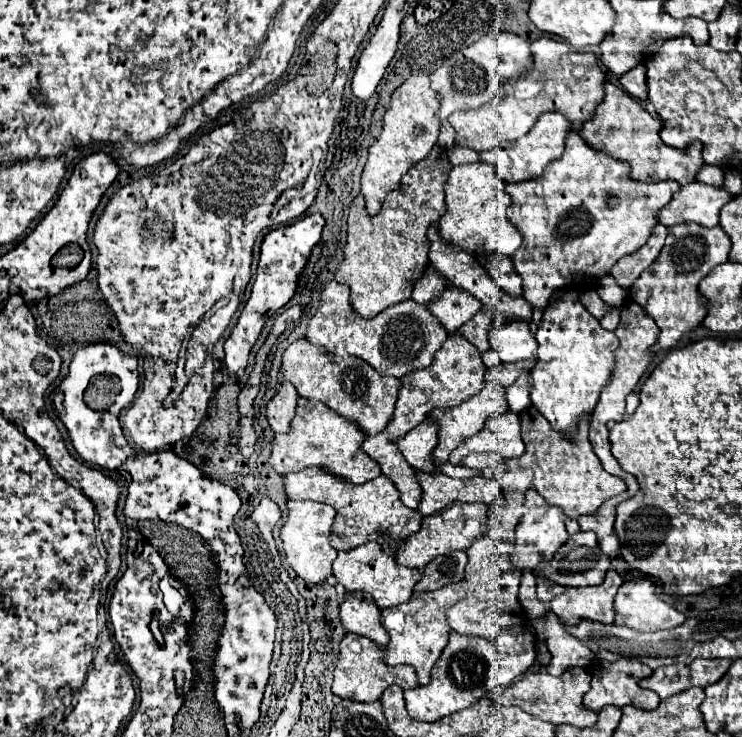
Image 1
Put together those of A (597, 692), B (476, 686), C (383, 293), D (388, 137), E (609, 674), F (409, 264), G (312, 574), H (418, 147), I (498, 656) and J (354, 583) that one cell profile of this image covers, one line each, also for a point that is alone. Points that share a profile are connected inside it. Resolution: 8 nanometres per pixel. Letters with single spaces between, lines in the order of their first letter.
A E
B I
C F
D H
G
J

